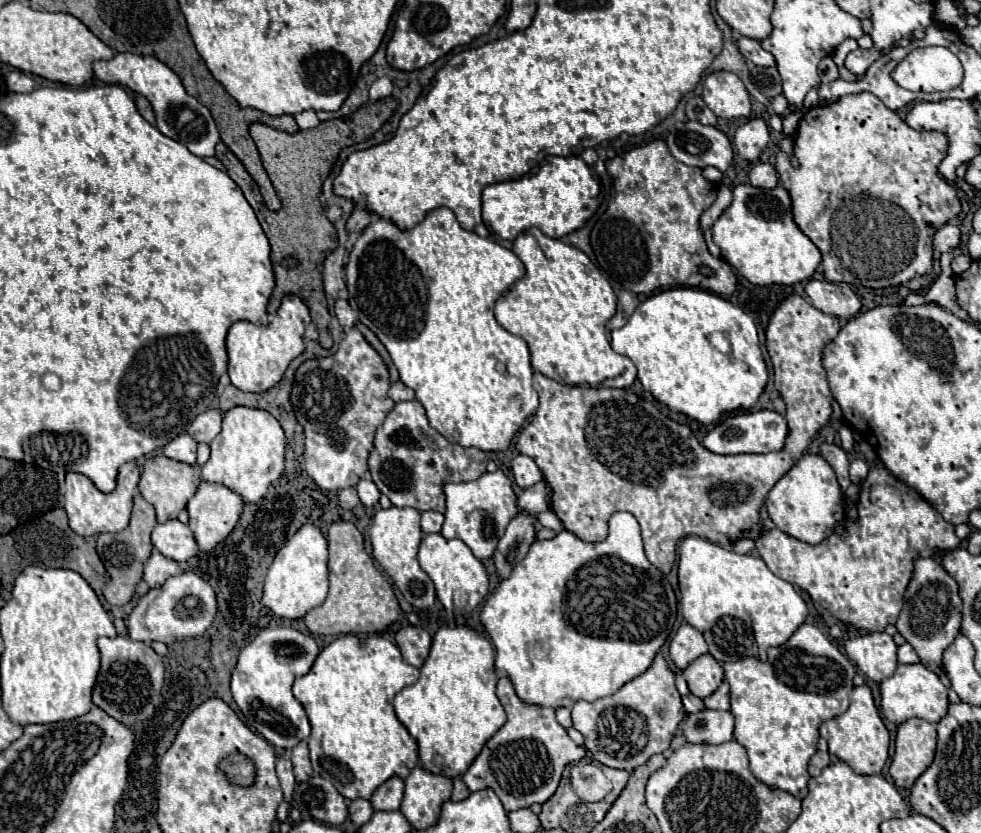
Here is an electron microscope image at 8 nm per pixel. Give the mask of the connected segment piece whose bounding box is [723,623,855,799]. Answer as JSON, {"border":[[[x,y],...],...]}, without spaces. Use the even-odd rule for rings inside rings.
{"border":[[[803,623],[787,643],[769,649],[769,659],[763,663],[755,657],[745,657],[743,661],[725,663],[725,677],[731,685],[731,713],[735,715],[735,741],[739,741],[747,753],[753,775],[771,785],[791,793],[797,799],[807,795],[807,765],[817,751],[819,725],[831,717],[847,711],[849,695],[853,691],[855,665],[815,627]]]}

